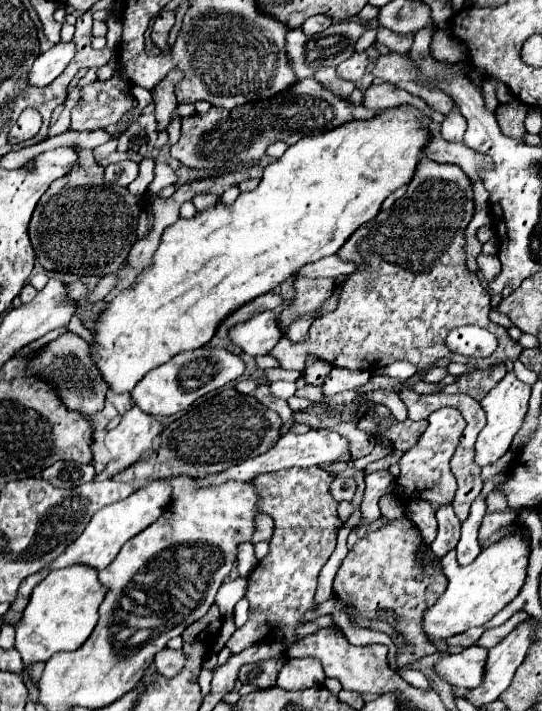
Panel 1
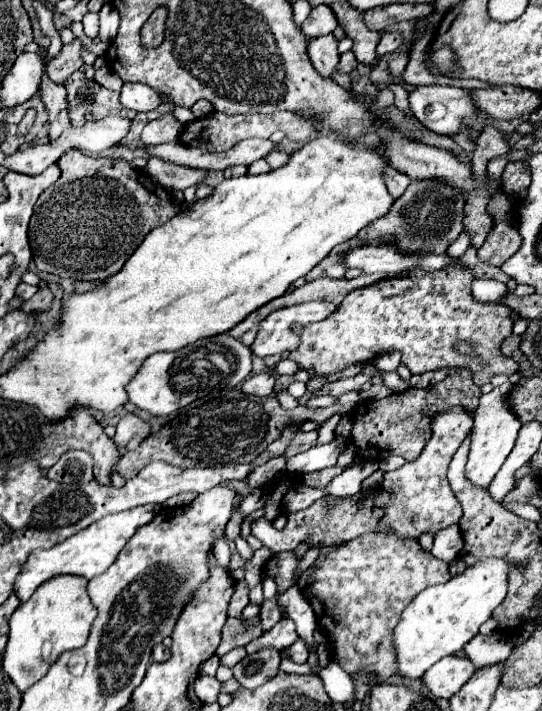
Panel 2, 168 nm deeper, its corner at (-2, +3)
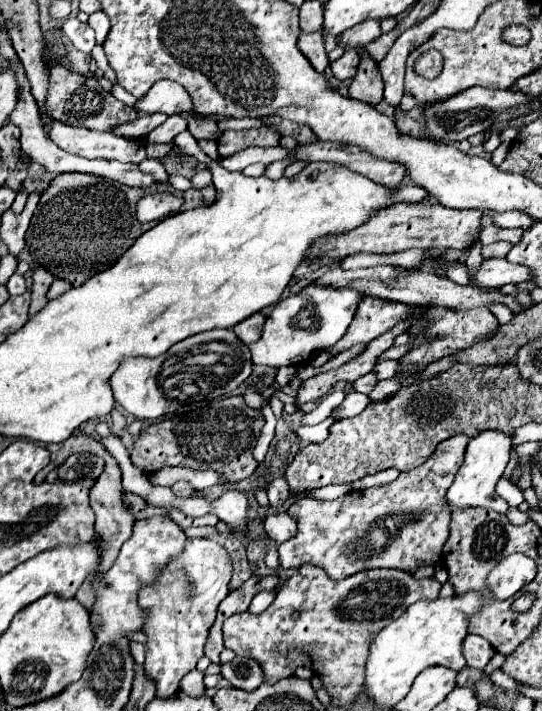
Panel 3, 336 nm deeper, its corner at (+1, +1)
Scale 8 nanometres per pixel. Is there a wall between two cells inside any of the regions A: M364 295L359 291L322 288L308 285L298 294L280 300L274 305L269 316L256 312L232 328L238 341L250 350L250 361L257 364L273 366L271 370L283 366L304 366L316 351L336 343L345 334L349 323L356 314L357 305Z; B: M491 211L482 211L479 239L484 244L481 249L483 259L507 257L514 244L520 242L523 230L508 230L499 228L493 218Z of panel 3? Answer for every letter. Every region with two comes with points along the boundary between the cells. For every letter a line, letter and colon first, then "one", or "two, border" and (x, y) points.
A: two, border (266, 318), (259, 337), (248, 346)
B: two, border (513, 244), (507, 240), (496, 240), (484, 245)

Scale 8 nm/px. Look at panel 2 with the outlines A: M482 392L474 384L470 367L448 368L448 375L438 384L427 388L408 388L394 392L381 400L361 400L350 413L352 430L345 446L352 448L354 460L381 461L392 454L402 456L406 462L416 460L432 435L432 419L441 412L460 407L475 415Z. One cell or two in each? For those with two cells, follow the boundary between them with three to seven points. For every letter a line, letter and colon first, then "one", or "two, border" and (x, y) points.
A: one

